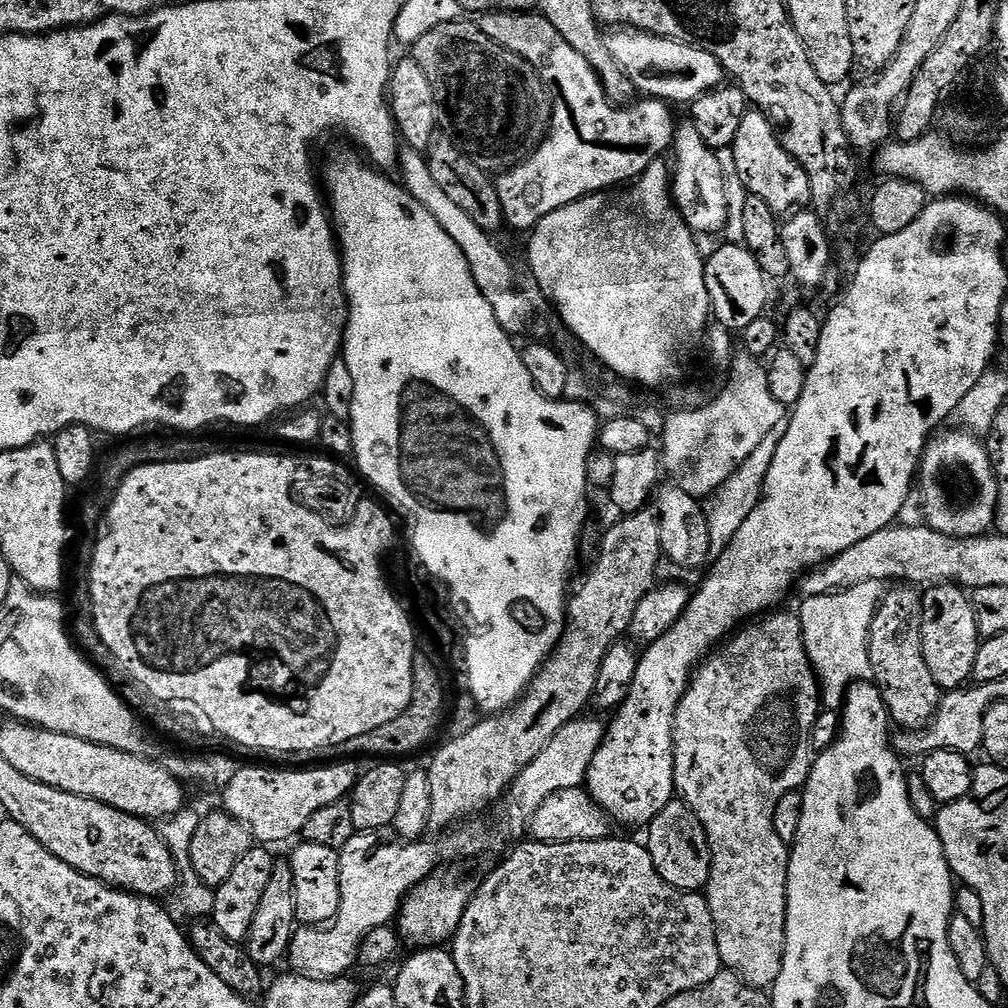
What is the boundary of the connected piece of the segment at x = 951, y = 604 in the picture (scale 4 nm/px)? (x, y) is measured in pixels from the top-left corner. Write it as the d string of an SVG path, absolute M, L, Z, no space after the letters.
M937 584L929 587L920 601L920 625L922 626L922 650L926 658L926 666L930 666L934 674L934 682L938 682L944 690L967 685L972 680L974 658L982 643L969 593L955 584Z

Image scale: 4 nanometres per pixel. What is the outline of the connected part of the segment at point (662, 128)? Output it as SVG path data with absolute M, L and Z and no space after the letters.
M487 11L479 17L478 27L486 38L522 57L539 74L552 97L552 123L548 126L548 135L527 160L495 177L504 219L509 225L531 230L538 221L546 218L546 214L554 214L554 210L570 202L581 200L594 192L627 185L643 174L650 162L661 159L664 151L673 147L678 123L678 116L671 112L673 109L665 101L655 98L640 98L631 106L613 104L590 62L586 62L586 58L582 58L582 54L578 54L578 50L574 50L574 46L570 46L570 42L566 42L558 30L554 30L554 26L550 26L545 16L527 11Z

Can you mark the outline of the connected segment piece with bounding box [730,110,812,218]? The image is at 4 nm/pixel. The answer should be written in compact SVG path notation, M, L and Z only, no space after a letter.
M749 110L744 113L742 126L738 126L738 138L734 138L730 155L732 164L736 167L736 176L744 183L743 191L747 195L762 198L762 202L766 202L766 206L770 206L777 217L787 217L803 209L811 201L810 178L806 178L806 170L802 170L799 162L784 149L777 129L763 112Z

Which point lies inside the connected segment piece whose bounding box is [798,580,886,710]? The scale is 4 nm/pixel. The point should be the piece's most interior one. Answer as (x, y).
(836, 627)

